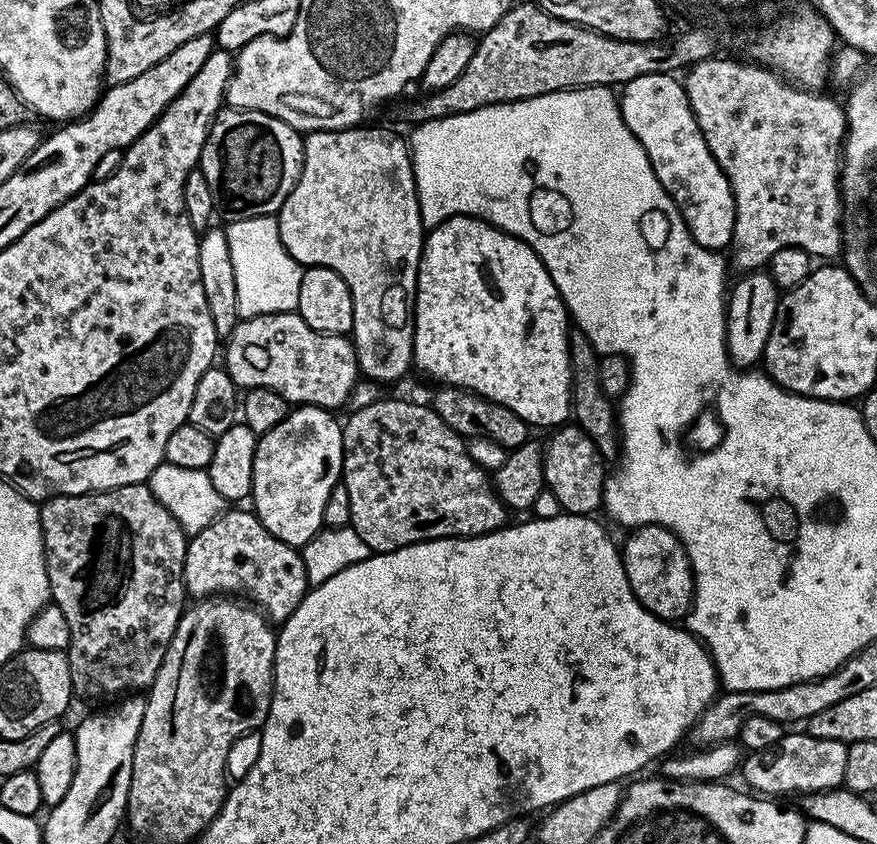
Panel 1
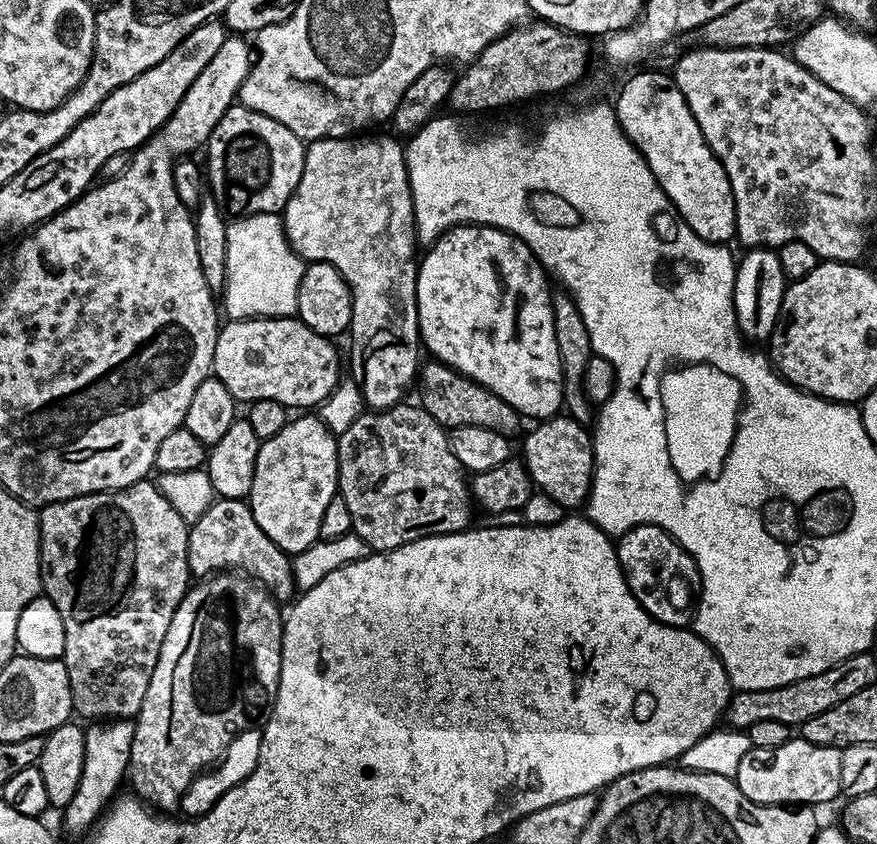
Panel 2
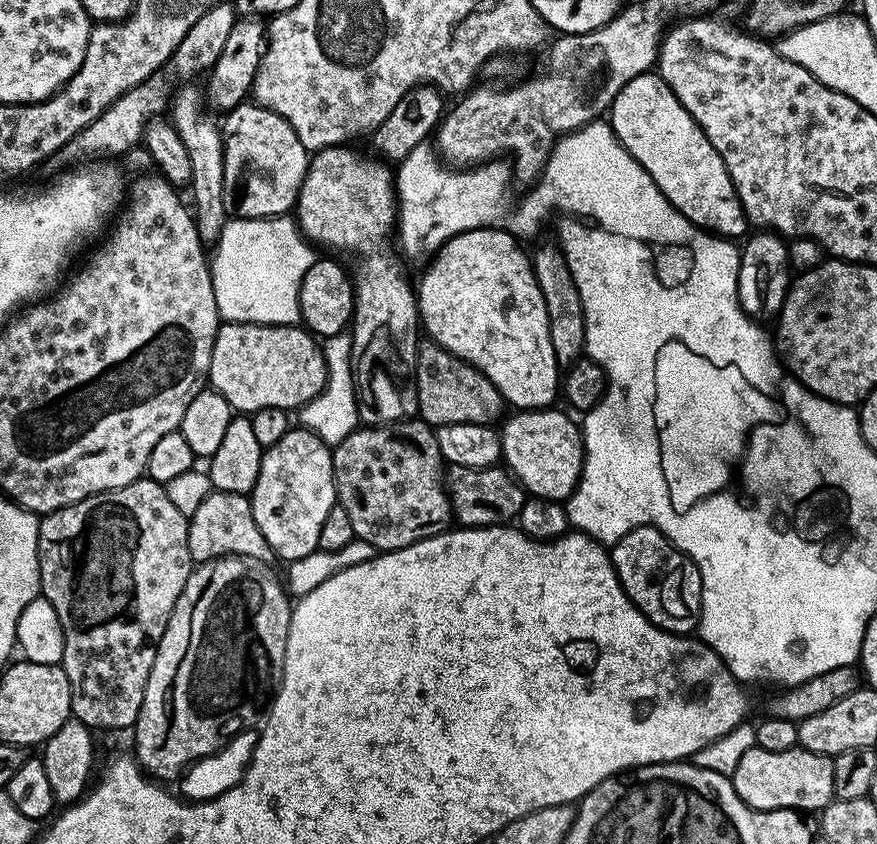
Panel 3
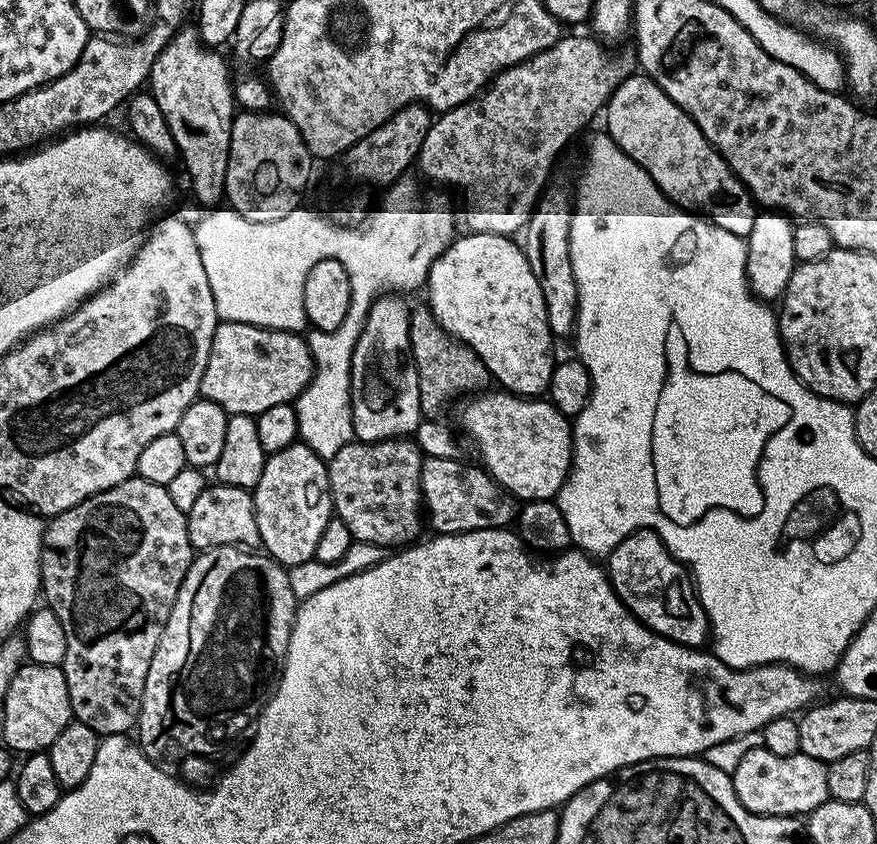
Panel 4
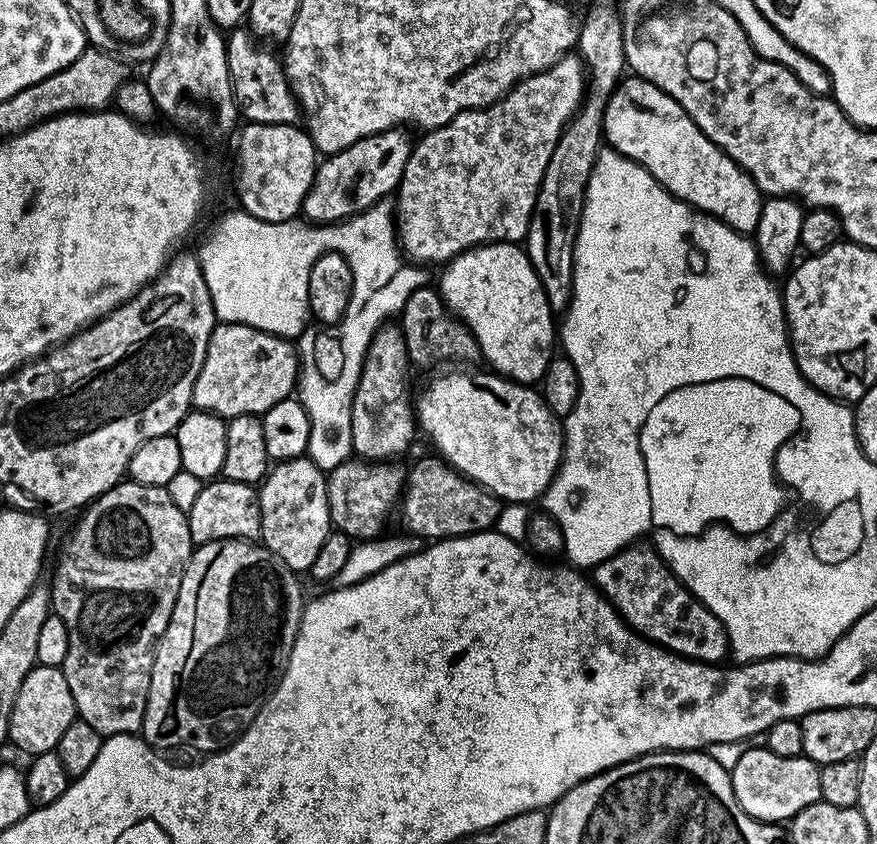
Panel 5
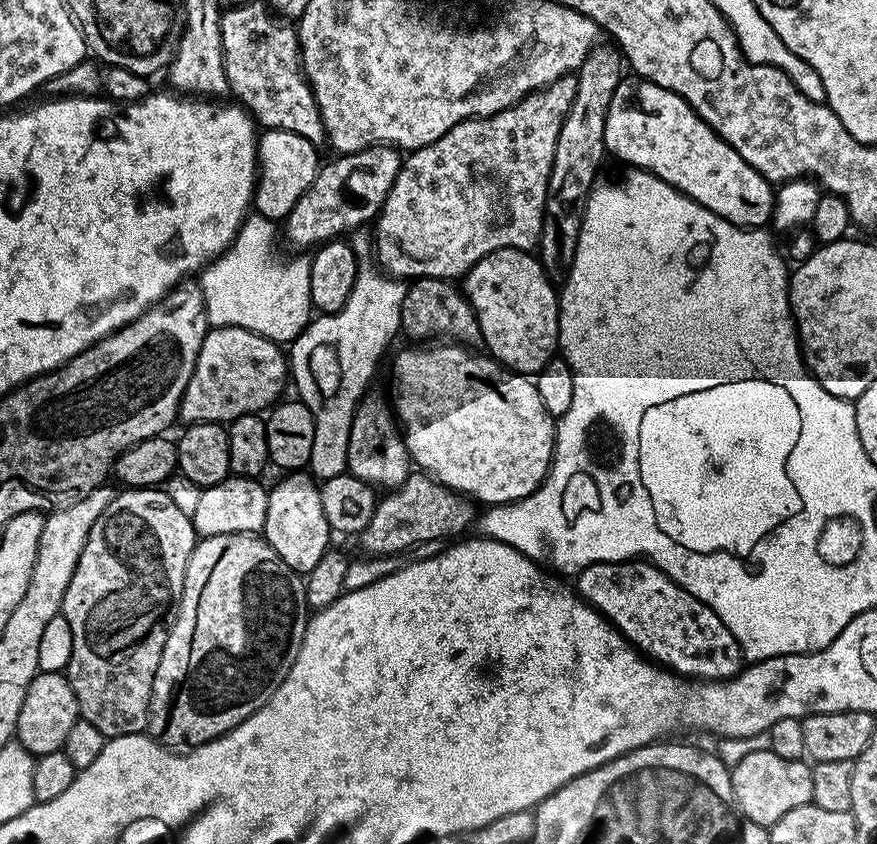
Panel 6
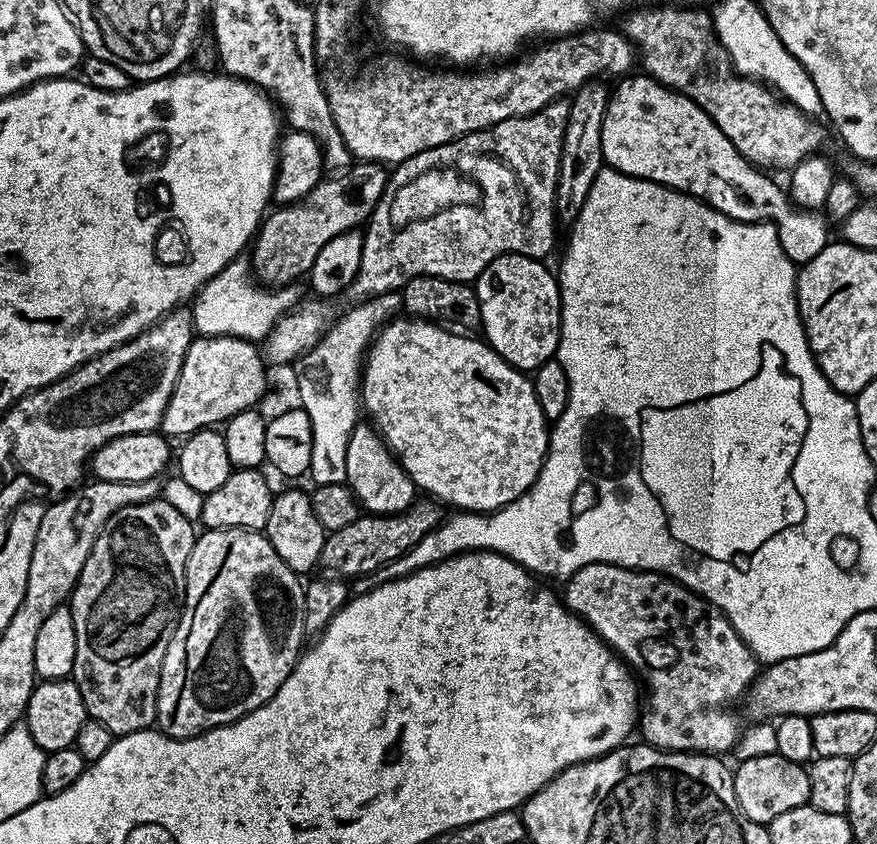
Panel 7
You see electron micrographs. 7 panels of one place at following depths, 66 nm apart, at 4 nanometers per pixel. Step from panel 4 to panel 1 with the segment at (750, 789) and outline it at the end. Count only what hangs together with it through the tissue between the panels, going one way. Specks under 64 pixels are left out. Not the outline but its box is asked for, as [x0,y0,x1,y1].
[742,730,848,798]

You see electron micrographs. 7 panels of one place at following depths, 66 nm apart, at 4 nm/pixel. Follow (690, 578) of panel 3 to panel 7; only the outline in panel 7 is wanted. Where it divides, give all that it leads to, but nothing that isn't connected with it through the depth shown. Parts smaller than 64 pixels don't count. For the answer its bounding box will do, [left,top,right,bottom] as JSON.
[562,564,758,754]

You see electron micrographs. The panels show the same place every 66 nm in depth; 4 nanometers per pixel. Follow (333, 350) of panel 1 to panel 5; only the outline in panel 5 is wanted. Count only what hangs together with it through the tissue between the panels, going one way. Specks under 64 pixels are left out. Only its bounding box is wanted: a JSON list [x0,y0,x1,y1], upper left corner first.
[192,323,300,416]

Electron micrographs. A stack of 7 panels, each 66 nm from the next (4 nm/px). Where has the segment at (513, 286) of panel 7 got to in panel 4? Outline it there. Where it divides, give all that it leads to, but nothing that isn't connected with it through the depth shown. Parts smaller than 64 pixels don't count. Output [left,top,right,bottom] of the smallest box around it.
[426,232,554,398]

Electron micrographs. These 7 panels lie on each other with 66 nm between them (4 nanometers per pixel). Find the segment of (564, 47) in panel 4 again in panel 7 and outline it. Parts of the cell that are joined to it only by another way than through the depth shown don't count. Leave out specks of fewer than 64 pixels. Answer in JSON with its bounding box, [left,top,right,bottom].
[347,99,568,302]

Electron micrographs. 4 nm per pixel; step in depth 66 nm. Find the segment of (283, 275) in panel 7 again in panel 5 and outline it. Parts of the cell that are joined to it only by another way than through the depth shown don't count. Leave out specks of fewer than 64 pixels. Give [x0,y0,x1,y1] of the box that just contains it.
[303,127,413,224]

